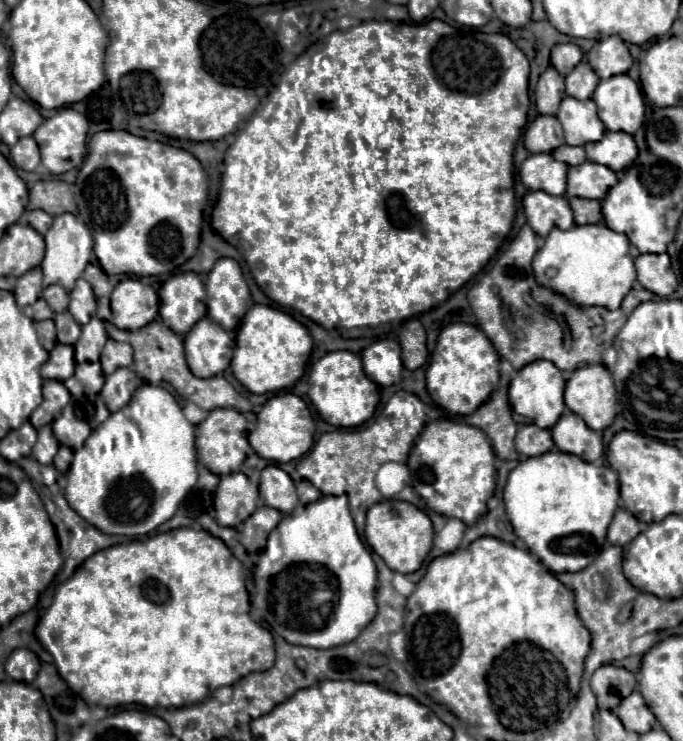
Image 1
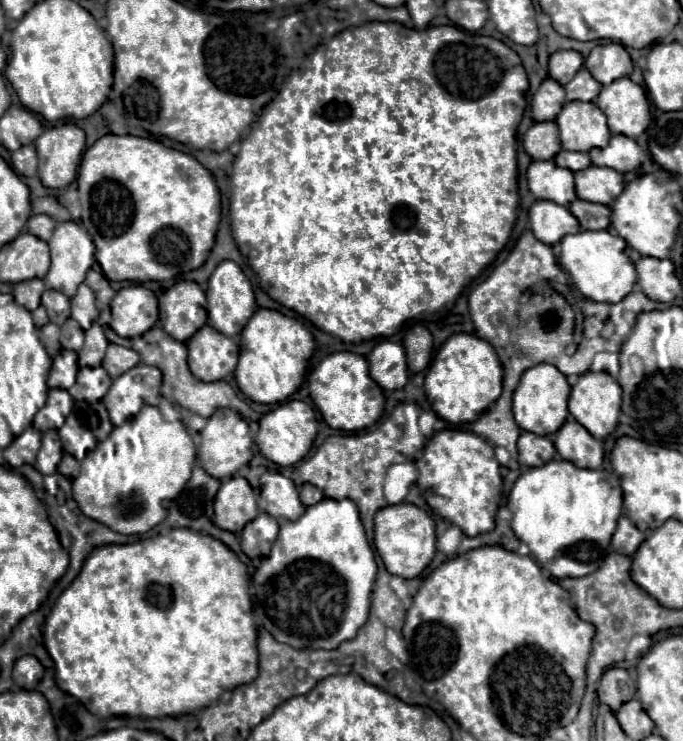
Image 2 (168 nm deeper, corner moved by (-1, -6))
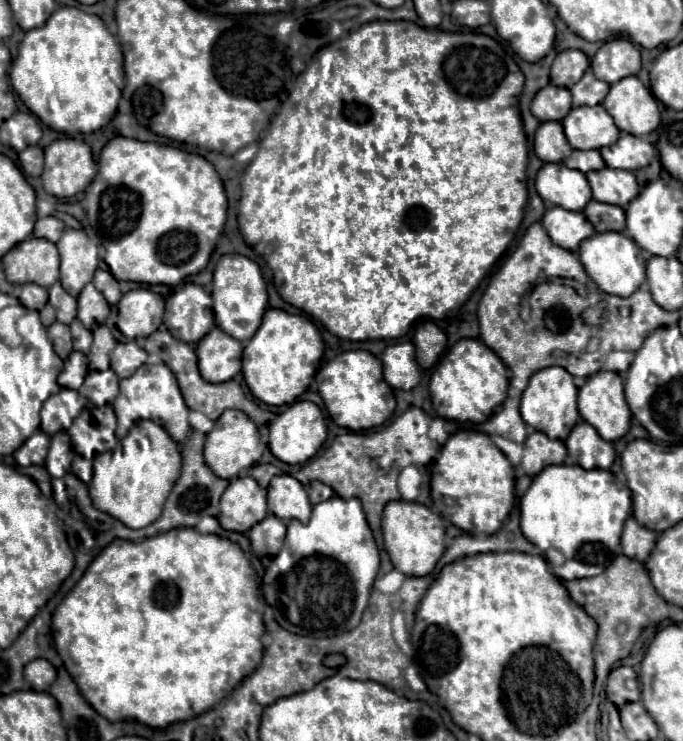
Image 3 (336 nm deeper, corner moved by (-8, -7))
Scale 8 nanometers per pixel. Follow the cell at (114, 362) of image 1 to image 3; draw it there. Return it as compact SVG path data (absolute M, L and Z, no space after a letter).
M134 341L118 343L110 355L110 369L116 371L120 379L132 375L140 365L144 365L148 359L148 353L138 347Z

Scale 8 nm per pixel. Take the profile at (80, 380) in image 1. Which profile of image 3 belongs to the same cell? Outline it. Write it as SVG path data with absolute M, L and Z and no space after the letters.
M112 369L90 371L78 390L88 401L88 408L110 405L118 395L118 377Z

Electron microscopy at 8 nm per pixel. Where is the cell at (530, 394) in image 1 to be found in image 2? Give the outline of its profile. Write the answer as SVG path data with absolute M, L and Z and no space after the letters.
M537 364L537 366L529 368L521 376L521 382L513 394L513 414L515 414L517 426L521 430L541 434L541 436L555 434L567 418L569 390L571 390L571 386L567 384L567 378L555 366Z

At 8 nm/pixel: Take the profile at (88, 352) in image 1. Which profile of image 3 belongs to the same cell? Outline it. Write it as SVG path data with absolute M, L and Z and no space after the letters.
M100 325L94 331L94 343L88 353L90 367L98 369L98 371L106 371L110 367L110 353L114 347L116 347L116 341L114 341L110 329L106 325Z

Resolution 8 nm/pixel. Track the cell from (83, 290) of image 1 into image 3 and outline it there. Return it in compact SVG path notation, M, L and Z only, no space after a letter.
M88 283L84 291L78 295L78 319L84 323L84 327L94 331L106 321L108 313L110 313L110 305L102 297L102 293L96 291L92 283Z

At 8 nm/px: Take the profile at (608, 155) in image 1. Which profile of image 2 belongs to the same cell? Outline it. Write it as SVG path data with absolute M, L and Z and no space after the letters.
M613 134L607 148L601 148L601 150L593 148L589 152L589 156L595 166L607 166L607 168L613 168L613 170L625 174L625 172L631 172L641 166L645 152L633 138Z

